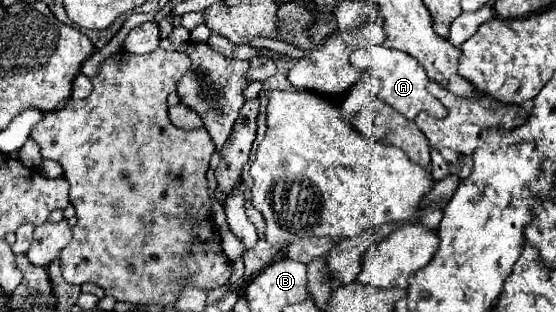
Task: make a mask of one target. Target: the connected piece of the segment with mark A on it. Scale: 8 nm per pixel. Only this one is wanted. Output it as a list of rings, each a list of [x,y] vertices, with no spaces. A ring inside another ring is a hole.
[[[382,45],[376,47],[362,47],[358,51],[354,51],[350,55],[350,63],[358,69],[362,69],[366,75],[378,77],[380,79],[380,99],[390,105],[394,111],[402,113],[408,121],[412,121],[420,111],[426,111],[432,117],[444,117],[448,111],[442,107],[442,103],[428,93],[426,85],[428,85],[428,75],[426,71],[416,63],[416,59],[410,59],[410,55],[404,55],[402,51],[396,49],[388,49]],[[384,71],[384,75],[382,75]]]

